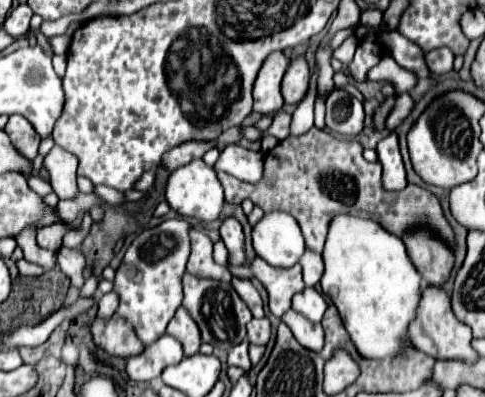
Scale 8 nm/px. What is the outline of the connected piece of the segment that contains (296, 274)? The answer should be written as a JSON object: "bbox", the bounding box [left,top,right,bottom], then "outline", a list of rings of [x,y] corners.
{"bbox":[228,257,304,317],"outline":[[[256,257],[250,267],[228,267],[236,277],[258,277],[268,291],[268,307],[276,317],[282,317],[286,311],[292,309],[292,295],[304,289],[302,269],[294,265],[290,269],[280,269],[268,265],[264,259]]]}

